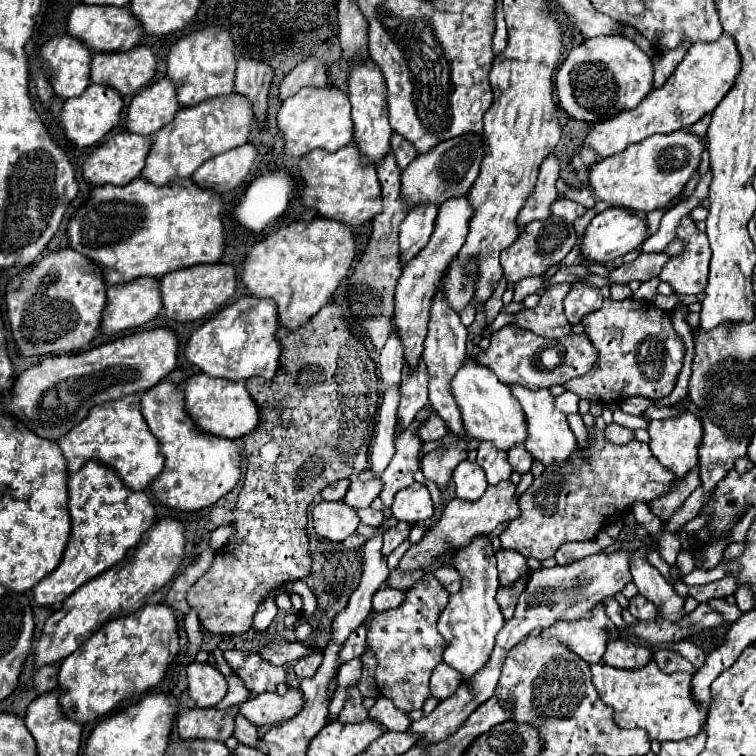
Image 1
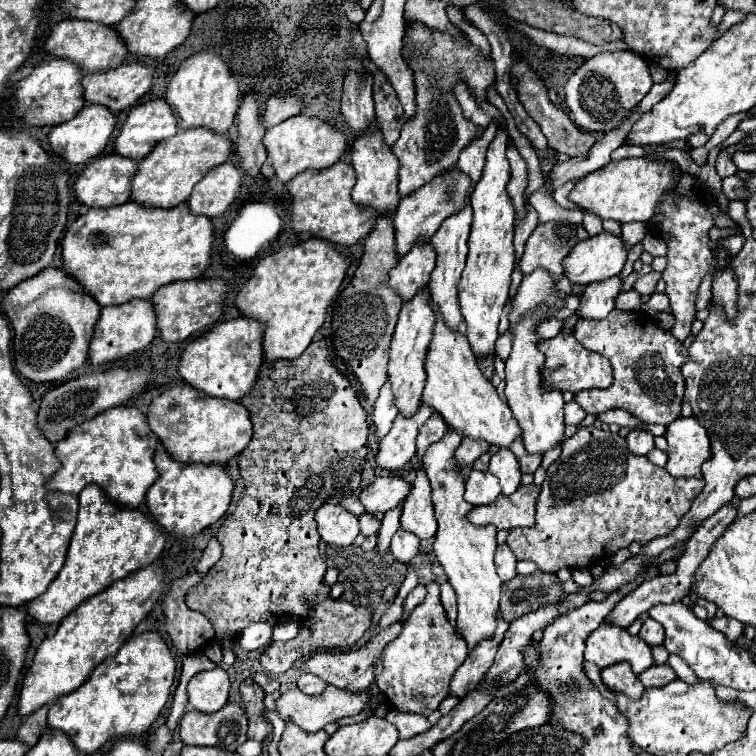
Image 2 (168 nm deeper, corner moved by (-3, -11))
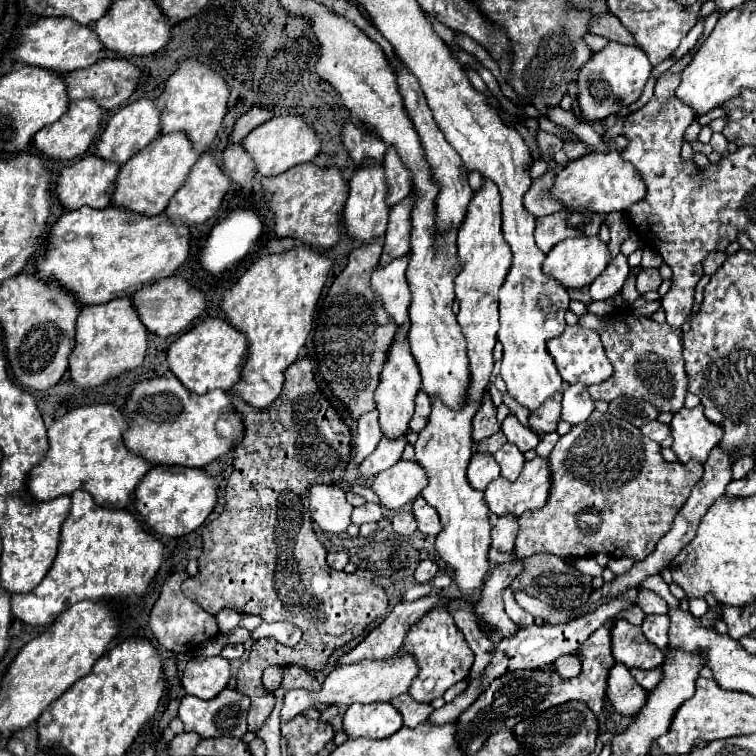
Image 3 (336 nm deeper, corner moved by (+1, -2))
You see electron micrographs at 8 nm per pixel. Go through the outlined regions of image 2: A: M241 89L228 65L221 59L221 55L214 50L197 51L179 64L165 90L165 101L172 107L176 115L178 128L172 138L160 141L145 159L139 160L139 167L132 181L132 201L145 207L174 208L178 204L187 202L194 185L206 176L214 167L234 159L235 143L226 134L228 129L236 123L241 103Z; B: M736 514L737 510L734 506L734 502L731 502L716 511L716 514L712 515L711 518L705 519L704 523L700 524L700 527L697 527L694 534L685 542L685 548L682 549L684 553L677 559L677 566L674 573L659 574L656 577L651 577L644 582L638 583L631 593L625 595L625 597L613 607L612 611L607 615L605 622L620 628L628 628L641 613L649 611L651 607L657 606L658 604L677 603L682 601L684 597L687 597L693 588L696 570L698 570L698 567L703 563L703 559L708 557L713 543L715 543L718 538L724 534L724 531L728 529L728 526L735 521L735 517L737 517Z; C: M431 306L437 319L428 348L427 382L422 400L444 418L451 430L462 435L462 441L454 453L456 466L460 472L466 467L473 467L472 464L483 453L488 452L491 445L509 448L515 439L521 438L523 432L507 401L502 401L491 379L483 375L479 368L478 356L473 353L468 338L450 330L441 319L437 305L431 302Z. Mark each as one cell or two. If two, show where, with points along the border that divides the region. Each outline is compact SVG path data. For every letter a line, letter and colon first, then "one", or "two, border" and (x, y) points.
A: two, border (179, 130), (189, 129), (192, 126), (204, 126), (218, 133), (225, 134)
B: one
C: two, border (463, 438), (466, 436), (483, 439), (490, 445)

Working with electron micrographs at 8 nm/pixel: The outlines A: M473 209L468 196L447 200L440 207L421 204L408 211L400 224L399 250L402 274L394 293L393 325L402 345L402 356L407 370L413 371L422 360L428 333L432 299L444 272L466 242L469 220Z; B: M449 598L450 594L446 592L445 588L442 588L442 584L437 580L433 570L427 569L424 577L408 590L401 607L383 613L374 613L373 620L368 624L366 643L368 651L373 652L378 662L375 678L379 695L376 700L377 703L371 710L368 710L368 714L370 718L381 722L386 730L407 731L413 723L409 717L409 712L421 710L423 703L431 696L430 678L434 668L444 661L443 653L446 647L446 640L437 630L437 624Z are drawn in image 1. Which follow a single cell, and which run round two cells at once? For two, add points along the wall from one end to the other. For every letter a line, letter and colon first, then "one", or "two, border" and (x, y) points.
A: two, border (438, 207), (432, 234), (428, 242), (402, 267)
B: two, border (379, 696), (387, 697), (398, 708), (408, 713)

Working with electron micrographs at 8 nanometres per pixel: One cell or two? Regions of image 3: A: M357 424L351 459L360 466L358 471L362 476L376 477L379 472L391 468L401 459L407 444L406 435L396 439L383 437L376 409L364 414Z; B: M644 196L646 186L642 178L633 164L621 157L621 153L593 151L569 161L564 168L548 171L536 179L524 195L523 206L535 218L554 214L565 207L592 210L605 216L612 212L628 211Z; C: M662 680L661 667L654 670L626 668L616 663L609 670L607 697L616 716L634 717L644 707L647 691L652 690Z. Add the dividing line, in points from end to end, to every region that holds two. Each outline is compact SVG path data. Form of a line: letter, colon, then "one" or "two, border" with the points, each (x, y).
A: two, border (382, 436), (374, 449), (358, 464)
B: two, border (556, 171), (553, 174), (549, 193), (564, 207)
C: two, border (630, 669), (629, 673), (633, 679), (642, 688), (647, 690)

